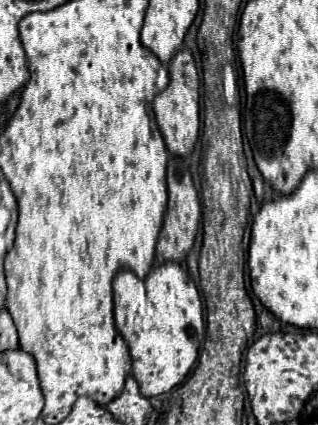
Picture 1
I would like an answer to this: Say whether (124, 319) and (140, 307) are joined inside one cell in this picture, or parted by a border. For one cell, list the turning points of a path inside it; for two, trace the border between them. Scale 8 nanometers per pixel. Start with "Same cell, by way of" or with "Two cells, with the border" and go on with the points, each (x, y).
Same cell, by way of (120, 302), (139, 299)

